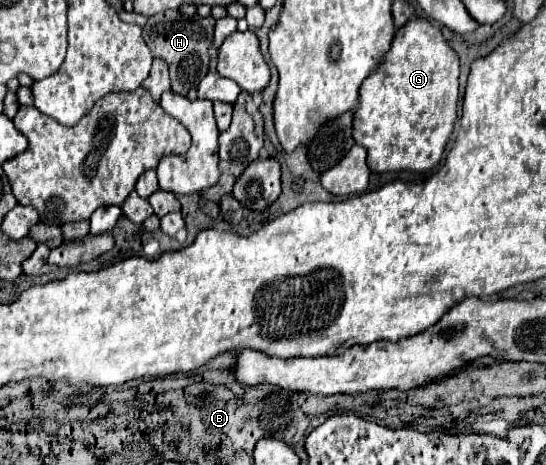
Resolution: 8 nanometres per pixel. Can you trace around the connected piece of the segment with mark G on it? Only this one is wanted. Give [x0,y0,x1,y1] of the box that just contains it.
[352,18,458,174]

